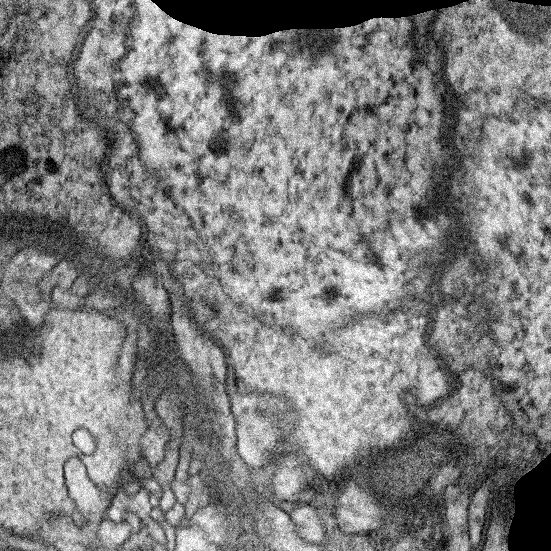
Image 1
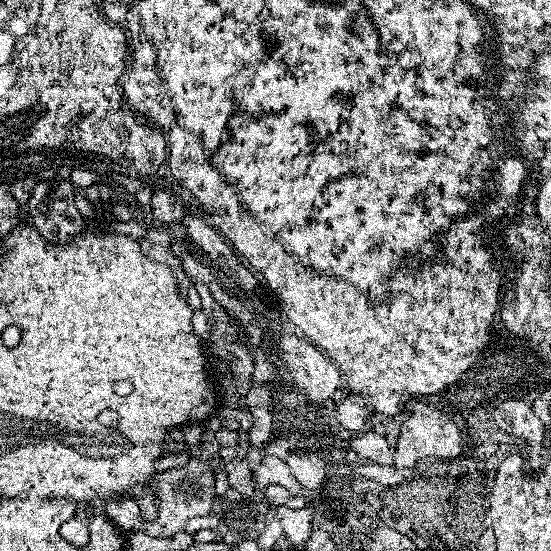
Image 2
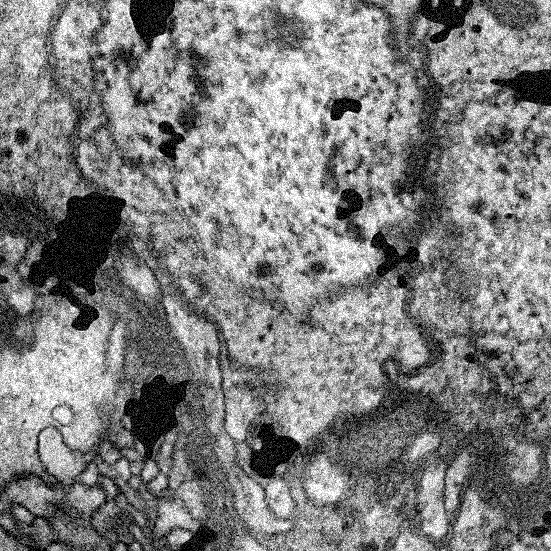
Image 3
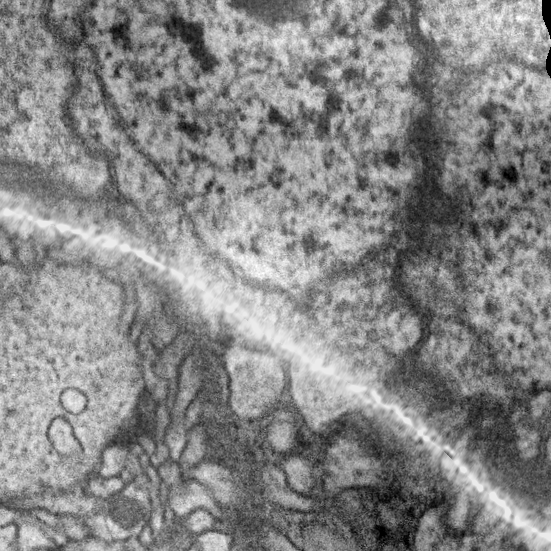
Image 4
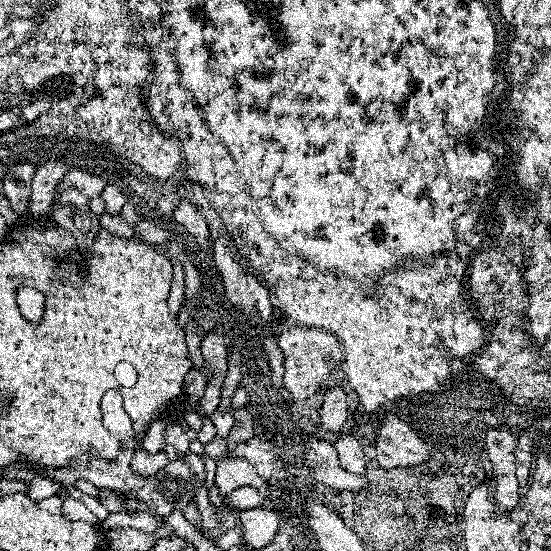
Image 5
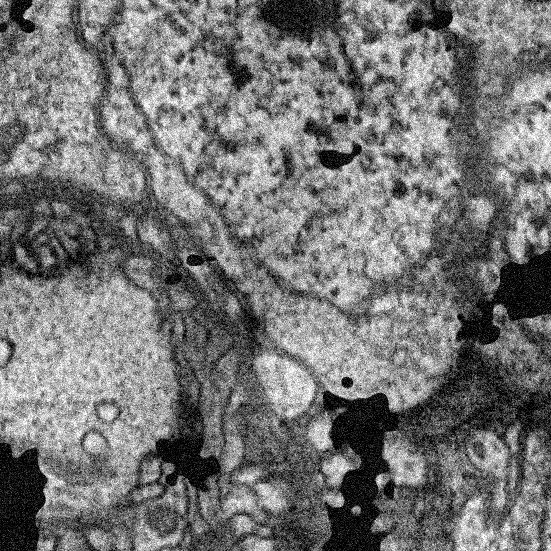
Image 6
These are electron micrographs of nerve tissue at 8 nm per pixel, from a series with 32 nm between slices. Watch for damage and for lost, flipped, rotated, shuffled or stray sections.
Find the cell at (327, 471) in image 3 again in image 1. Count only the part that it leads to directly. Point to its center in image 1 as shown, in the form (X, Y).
(356, 511)

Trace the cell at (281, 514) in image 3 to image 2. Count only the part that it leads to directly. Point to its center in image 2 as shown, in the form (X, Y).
(371, 446)

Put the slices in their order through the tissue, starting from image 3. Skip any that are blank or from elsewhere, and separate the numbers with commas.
3, 1, 5, 4, 6, 2

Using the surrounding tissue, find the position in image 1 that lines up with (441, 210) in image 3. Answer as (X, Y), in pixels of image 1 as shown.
(467, 242)

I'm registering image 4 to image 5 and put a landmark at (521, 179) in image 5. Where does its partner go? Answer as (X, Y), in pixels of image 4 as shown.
(439, 188)

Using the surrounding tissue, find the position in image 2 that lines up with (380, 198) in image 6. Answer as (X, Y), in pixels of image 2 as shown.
(403, 159)

